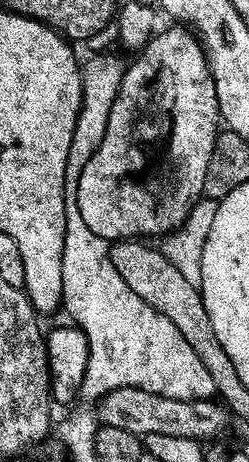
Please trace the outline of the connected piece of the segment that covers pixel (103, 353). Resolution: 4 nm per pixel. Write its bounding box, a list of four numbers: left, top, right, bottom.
[61,227,217,401]

